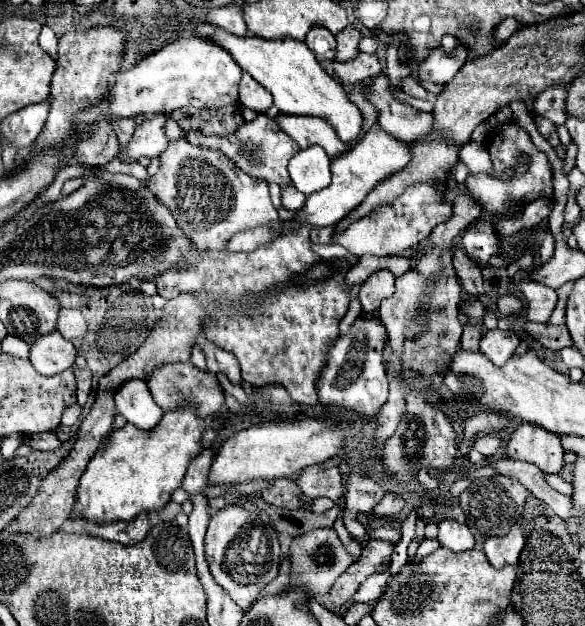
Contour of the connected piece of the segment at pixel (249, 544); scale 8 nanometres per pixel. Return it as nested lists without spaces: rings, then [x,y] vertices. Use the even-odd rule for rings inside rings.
[[[238,504],[224,506],[214,512],[206,532],[206,560],[214,580],[232,596],[232,600],[248,610],[260,590],[272,582],[280,566],[280,544],[274,526],[266,514],[248,512]]]

